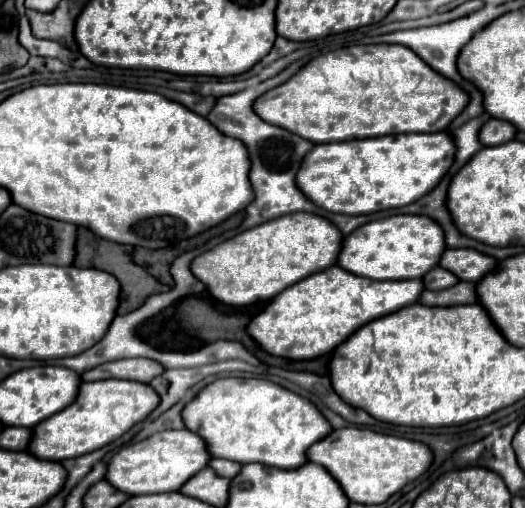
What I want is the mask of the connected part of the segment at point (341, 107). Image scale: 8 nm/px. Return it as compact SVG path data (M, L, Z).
M370 44L348 46L308 62L288 82L262 94L254 110L270 124L282 126L314 144L342 142L354 138L372 138L400 132L438 132L448 130L450 122L462 114L470 96L450 78L442 78L436 70L430 70L414 50L402 44Z

